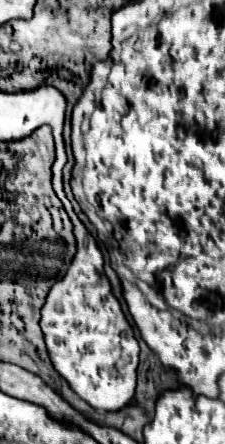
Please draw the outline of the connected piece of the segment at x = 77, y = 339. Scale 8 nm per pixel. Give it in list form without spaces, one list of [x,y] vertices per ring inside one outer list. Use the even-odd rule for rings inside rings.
[[[75,222],[75,226],[77,254],[67,274],[49,290],[41,312],[41,328],[49,358],[69,386],[95,410],[119,410],[135,394],[139,344],[105,276],[103,254],[95,238],[81,222]]]

